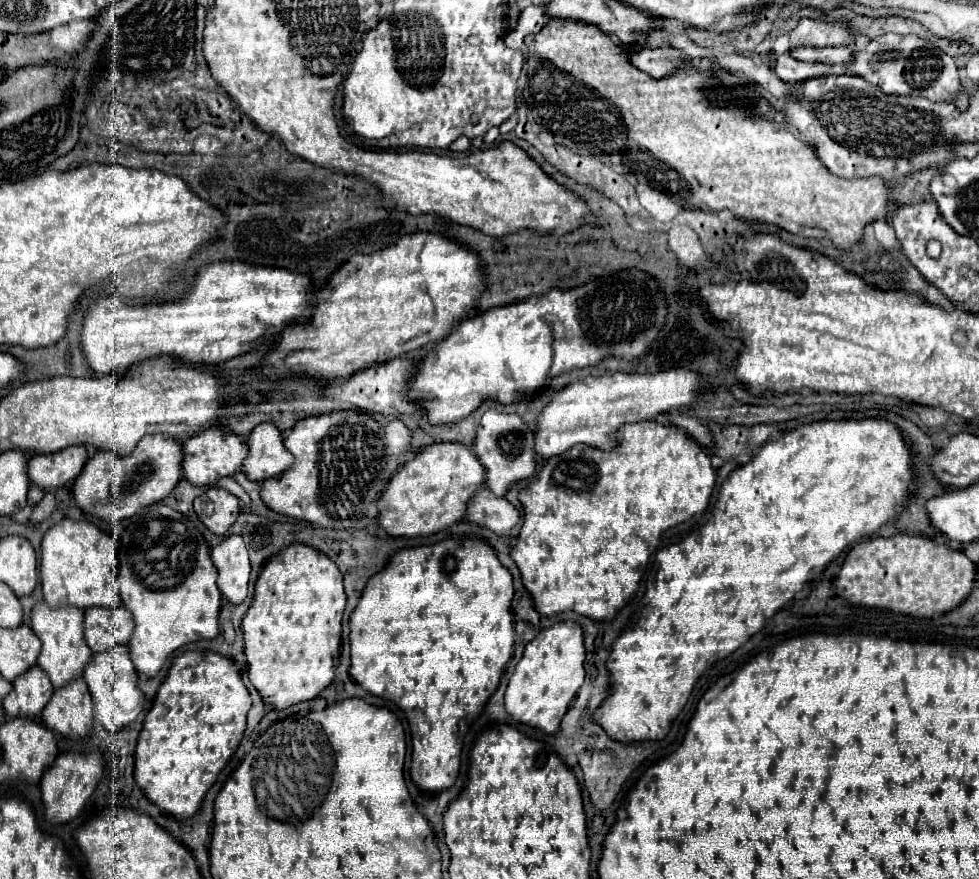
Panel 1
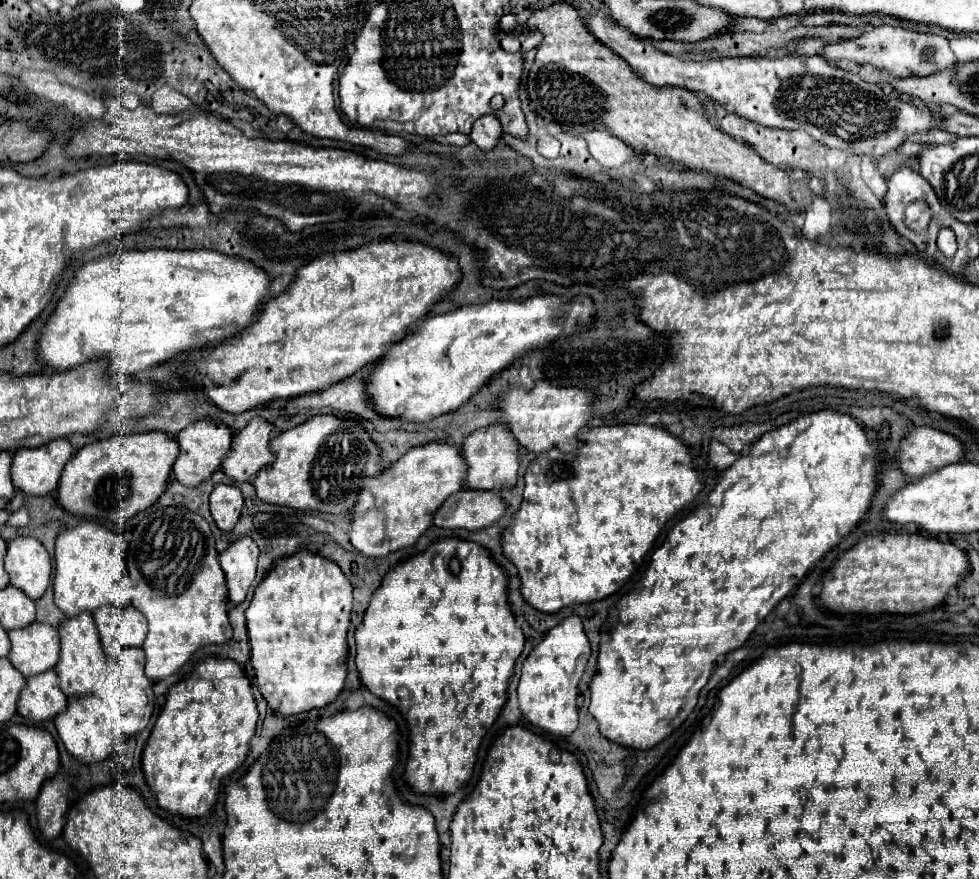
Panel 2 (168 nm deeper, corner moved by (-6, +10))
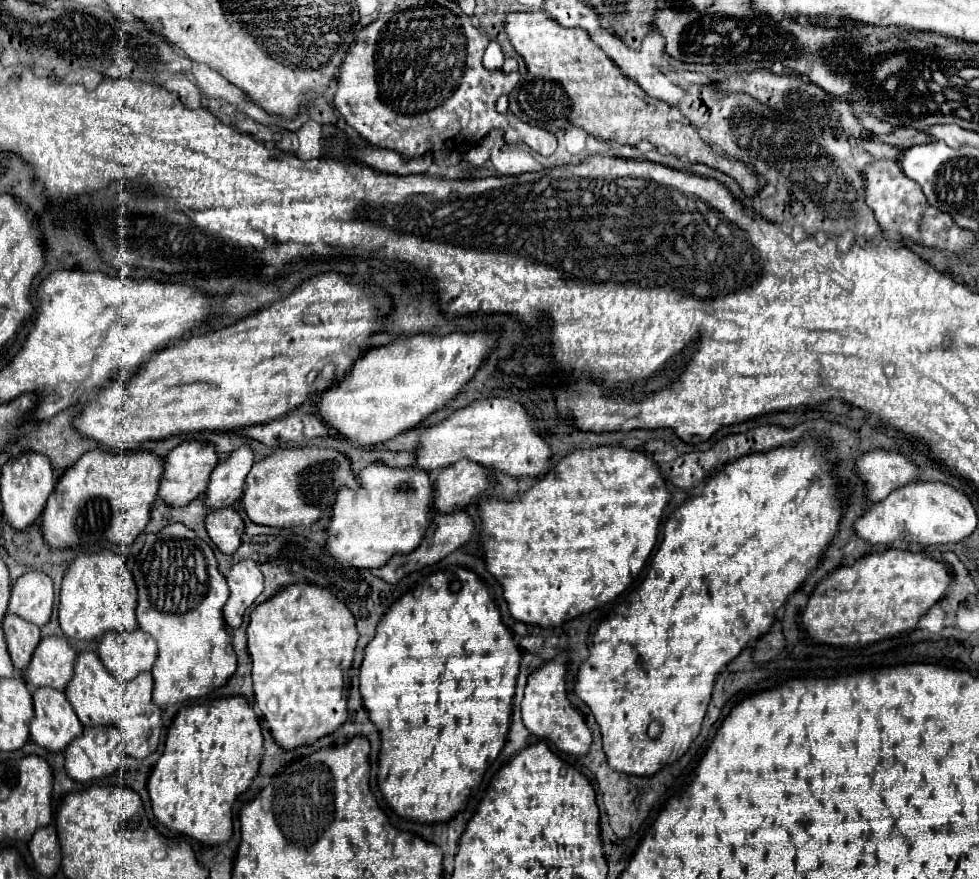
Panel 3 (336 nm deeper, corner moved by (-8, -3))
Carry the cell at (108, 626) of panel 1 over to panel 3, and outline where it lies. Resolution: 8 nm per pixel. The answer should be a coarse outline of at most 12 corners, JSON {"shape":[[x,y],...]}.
{"shape":[[140,629],[108,631],[98,657],[120,683],[152,669],[158,647]]}

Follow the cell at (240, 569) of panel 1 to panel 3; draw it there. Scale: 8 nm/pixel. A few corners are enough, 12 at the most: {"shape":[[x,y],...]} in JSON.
{"shape":[[252,559],[236,563],[226,575],[230,597],[224,621],[242,625],[246,609],[264,589]]}

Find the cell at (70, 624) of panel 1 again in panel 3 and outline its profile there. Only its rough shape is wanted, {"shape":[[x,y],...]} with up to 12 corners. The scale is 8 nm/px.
{"shape":[[80,653],[64,693],[84,727],[112,725],[124,685]]}

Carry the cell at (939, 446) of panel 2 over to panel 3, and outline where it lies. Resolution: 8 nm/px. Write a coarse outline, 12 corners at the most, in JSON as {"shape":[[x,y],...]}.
{"shape":[[896,451],[856,459],[866,499],[878,503],[918,481],[916,465]]}

